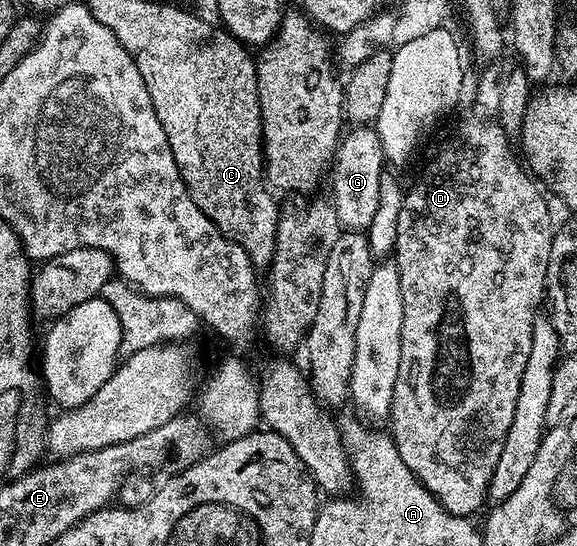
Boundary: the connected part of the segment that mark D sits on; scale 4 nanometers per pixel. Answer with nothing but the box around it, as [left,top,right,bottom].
[390,116,554,518]

